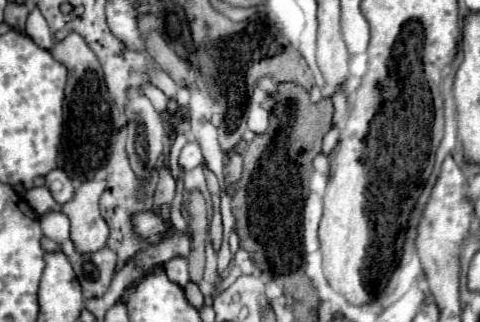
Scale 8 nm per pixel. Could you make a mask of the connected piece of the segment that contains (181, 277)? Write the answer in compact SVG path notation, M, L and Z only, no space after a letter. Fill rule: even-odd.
M174 257L161 265L171 281L175 281L181 287L185 287L189 281L188 260Z

